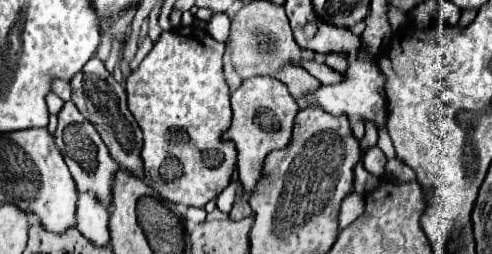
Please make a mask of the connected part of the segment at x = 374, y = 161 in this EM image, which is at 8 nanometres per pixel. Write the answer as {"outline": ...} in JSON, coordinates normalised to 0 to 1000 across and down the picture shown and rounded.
{"outline":[[[768,575],[744,583],[744,591],[740,591],[740,614],[736,614],[736,638],[740,638],[740,661],[744,661],[752,685],[780,693],[785,614],[780,614],[780,598],[776,598]]]}

